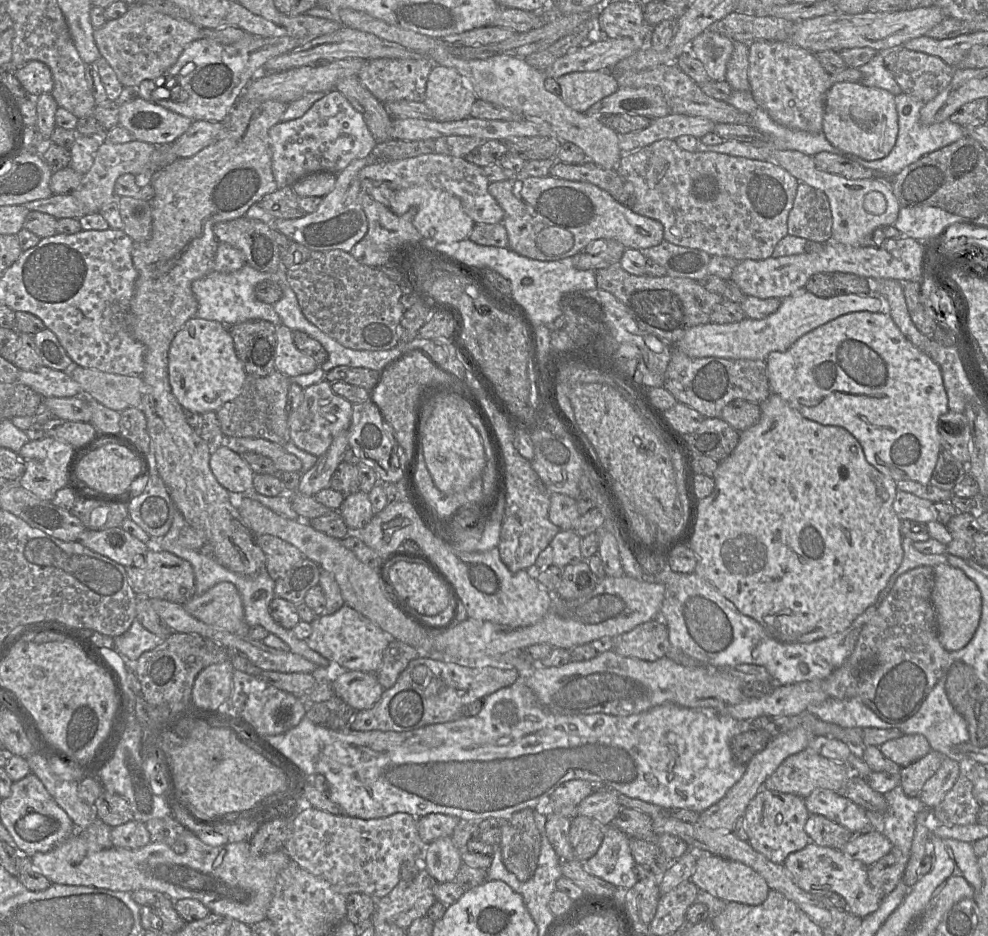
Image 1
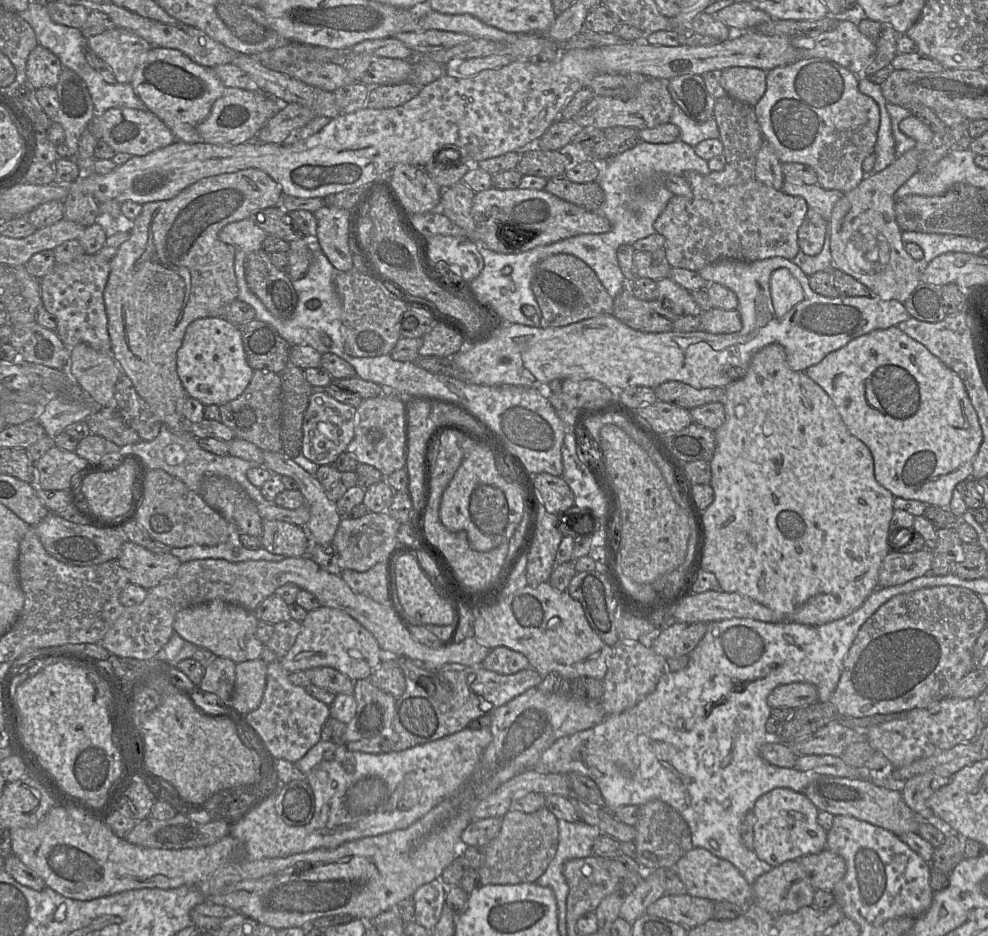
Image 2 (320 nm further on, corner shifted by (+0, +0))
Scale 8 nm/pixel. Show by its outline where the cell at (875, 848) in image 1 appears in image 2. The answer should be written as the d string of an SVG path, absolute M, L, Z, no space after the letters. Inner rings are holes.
M824 849L797 860L815 890L832 891L846 873L845 860L838 854Z

